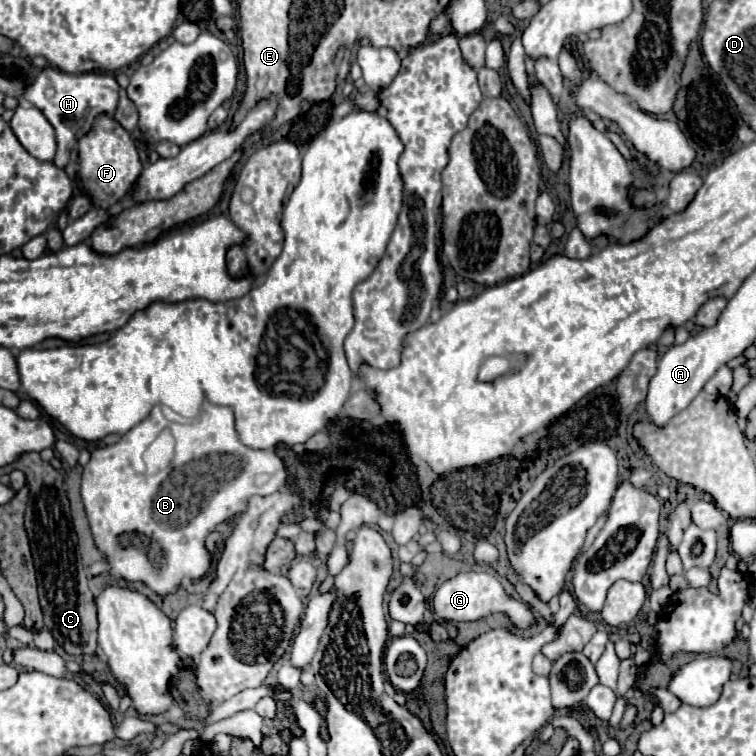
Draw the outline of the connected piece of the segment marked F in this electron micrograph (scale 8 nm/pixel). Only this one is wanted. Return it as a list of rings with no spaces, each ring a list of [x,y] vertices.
[[[99,114],[91,126],[91,130],[79,138],[79,178],[81,184],[91,198],[91,202],[99,208],[109,208],[117,204],[129,188],[135,184],[137,176],[141,174],[143,166],[139,162],[139,154],[135,142],[131,140],[129,132],[117,124],[107,114]]]

